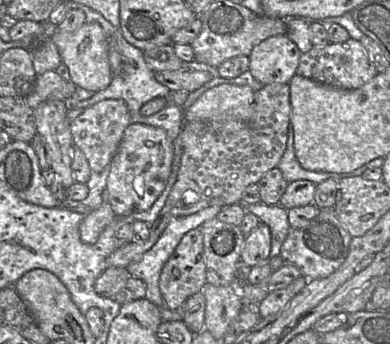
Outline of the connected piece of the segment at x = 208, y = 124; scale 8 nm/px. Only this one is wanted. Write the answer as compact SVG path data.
M274 83L265 85L254 93L253 114L248 121L208 119L184 123L180 131L182 156L177 180L159 216L150 226L149 238L145 241L132 241L120 246L106 259L106 267L127 268L129 264L140 261L157 242L172 218L191 215L211 206L239 203L247 186L257 183L267 171L277 167L286 149L290 113L289 84Z

